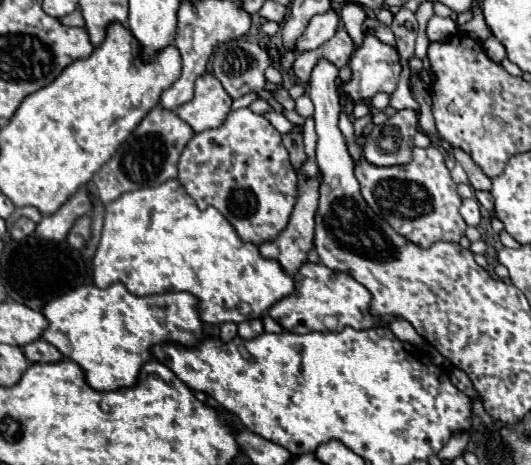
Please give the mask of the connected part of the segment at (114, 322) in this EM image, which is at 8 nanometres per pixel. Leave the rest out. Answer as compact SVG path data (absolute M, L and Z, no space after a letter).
M114 283L104 289L96 285L82 285L78 287L78 291L70 291L46 303L44 315L50 325L44 329L42 339L58 347L64 357L76 361L84 369L90 387L96 391L116 391L120 387L134 387L140 367L152 357L154 345L170 341L192 347L204 337L204 323L198 315L198 299L192 293L162 293L136 297L124 287L124 283Z

